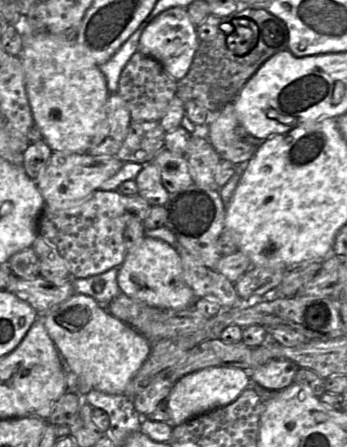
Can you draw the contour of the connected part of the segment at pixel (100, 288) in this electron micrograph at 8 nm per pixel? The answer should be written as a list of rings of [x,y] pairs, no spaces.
[[[113,267],[87,278],[71,277],[71,282],[76,293],[88,295],[101,305],[107,305],[122,292],[117,282],[118,269]]]

